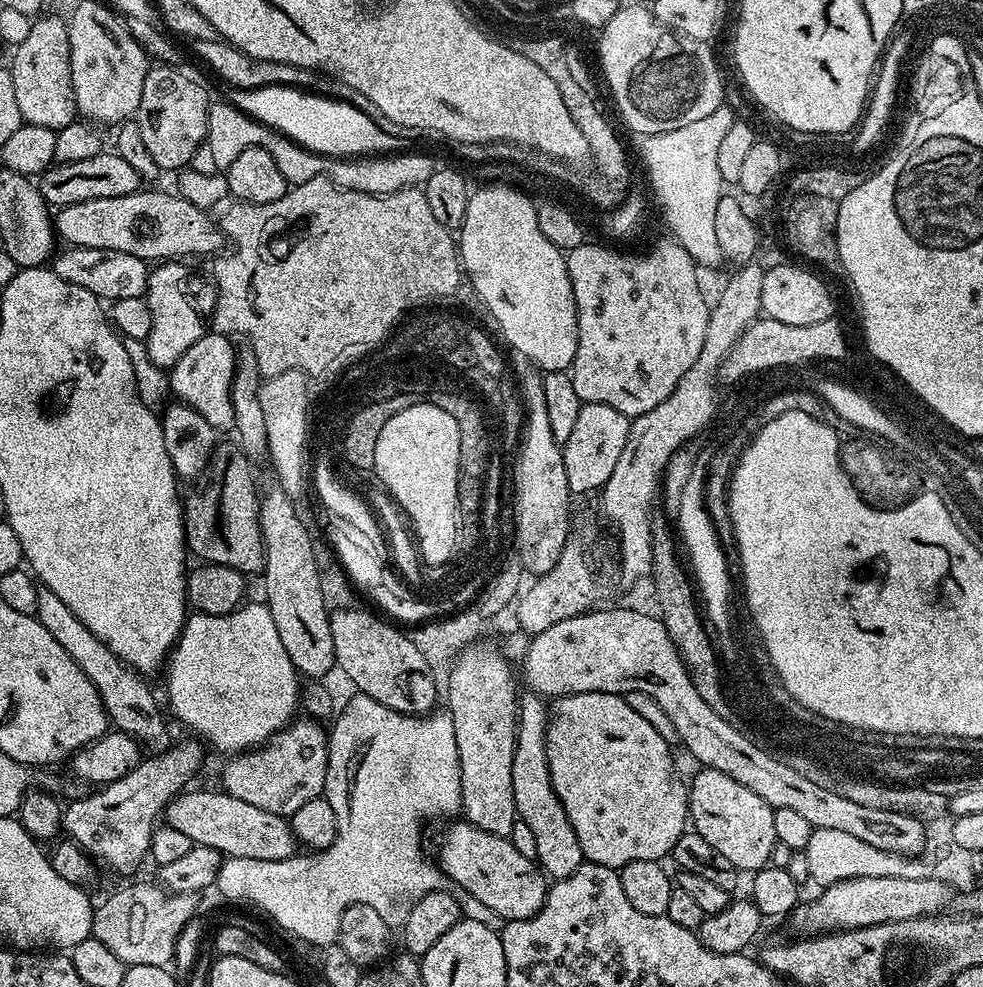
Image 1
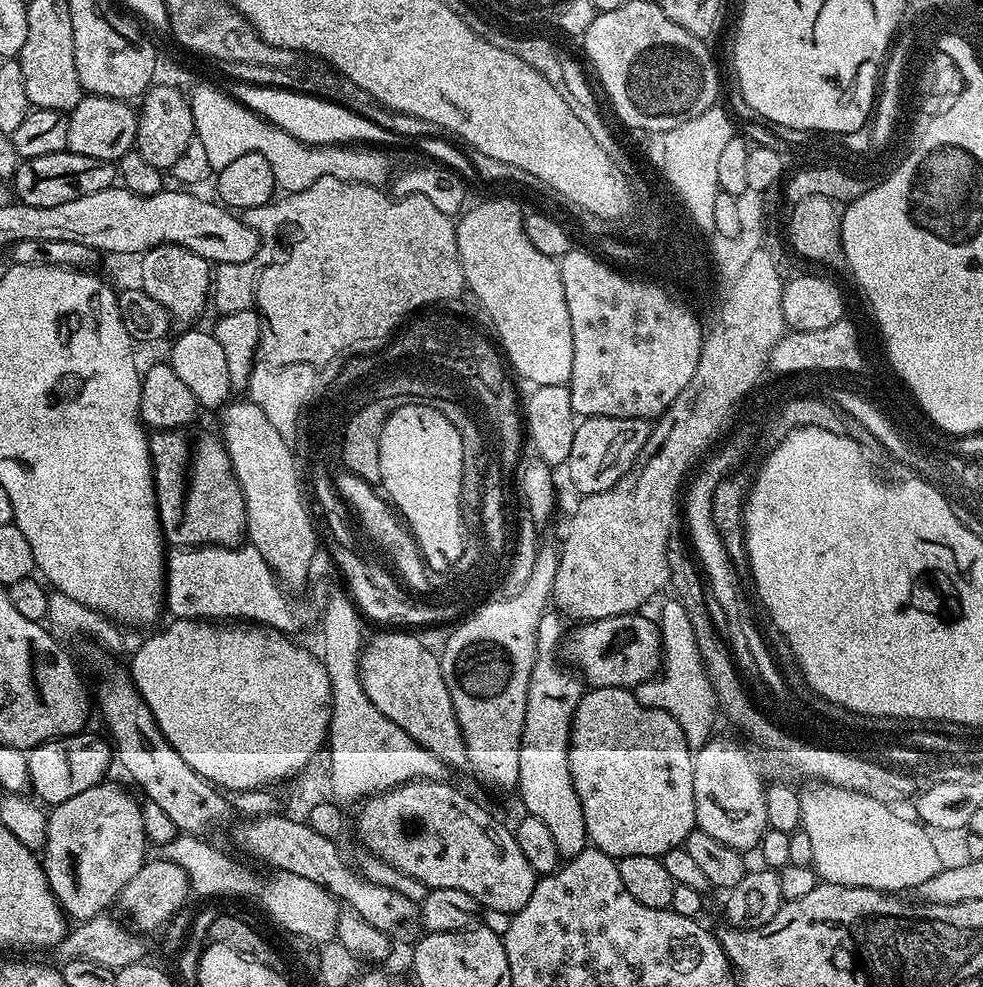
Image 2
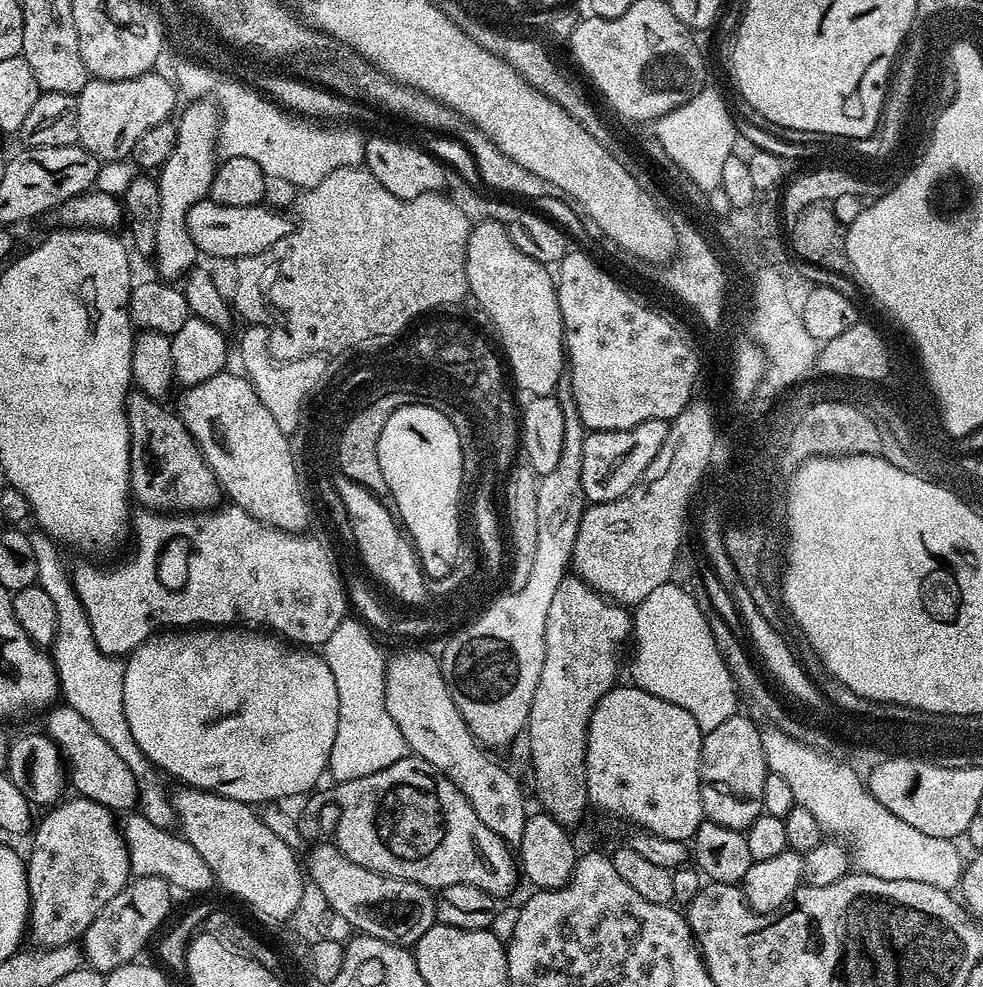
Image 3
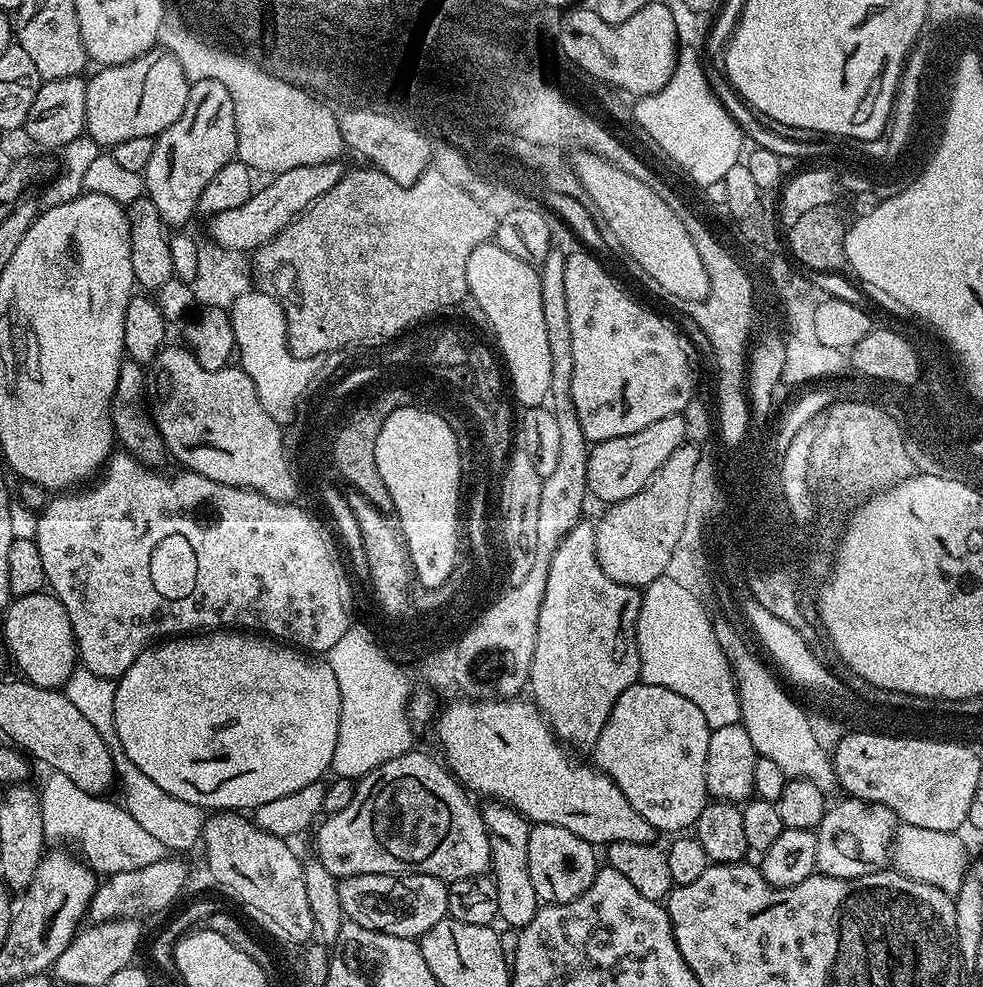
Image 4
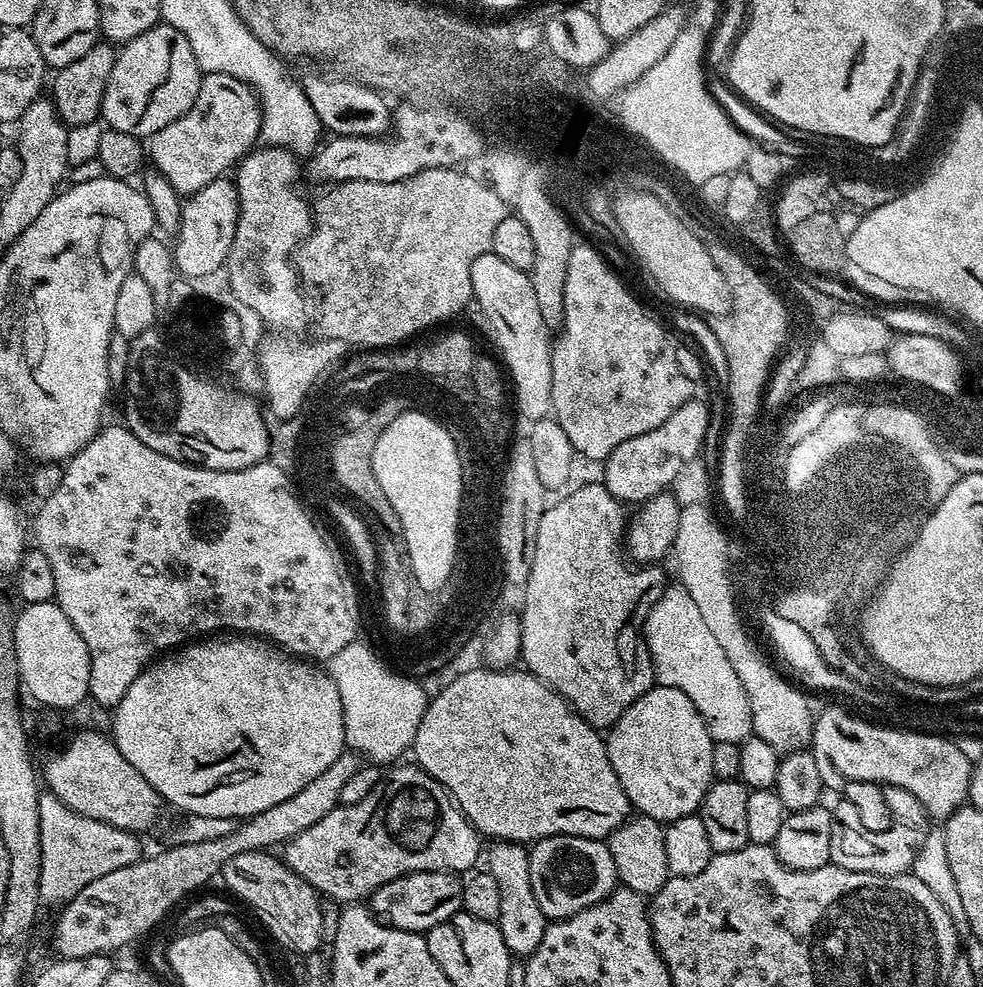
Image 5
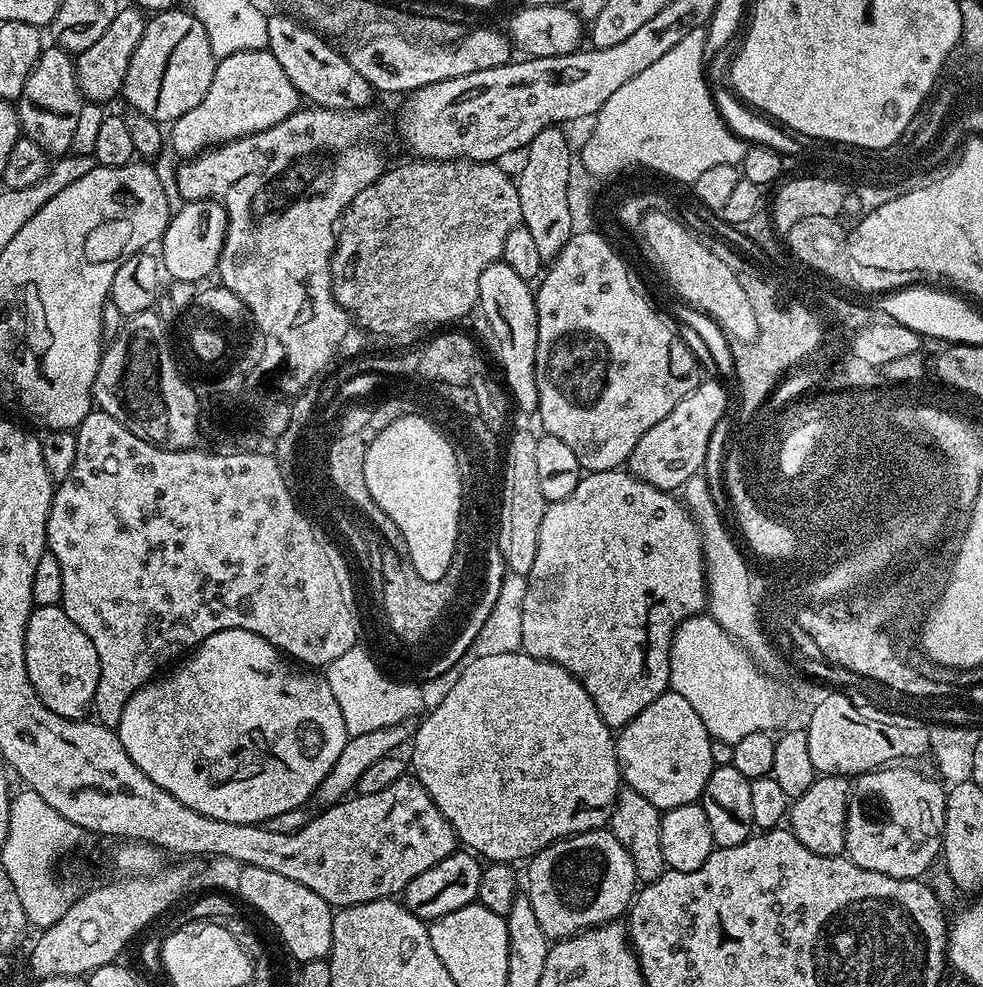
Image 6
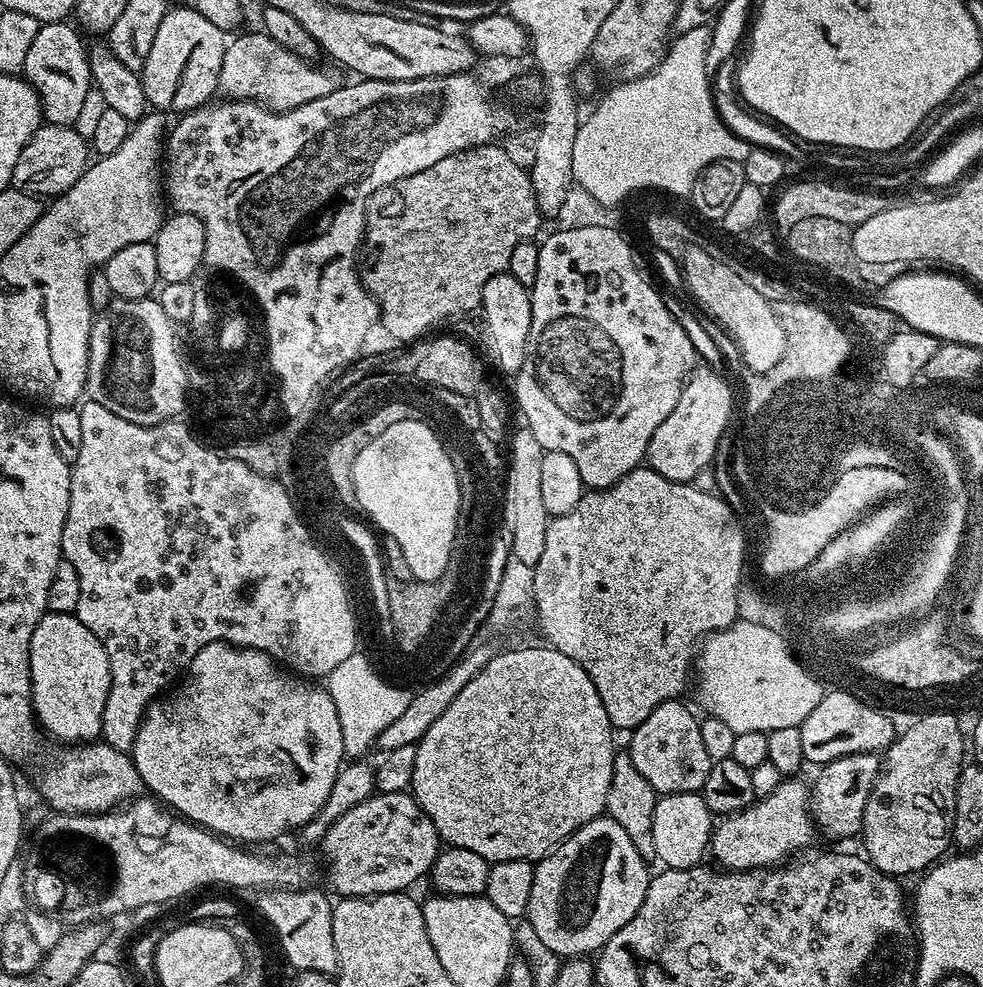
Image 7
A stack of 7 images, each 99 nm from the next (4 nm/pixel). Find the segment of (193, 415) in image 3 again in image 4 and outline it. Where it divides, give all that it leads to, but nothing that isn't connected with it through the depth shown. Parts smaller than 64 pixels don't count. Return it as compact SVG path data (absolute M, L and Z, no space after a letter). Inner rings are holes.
M187 347L161 348L146 368L146 400L150 405L152 421L164 439L167 455L177 456L183 467L197 472L214 482L235 488L249 488L274 500L277 496L292 496L292 480L285 463L289 459L285 447L285 429L258 402L254 382L238 366L206 370Z

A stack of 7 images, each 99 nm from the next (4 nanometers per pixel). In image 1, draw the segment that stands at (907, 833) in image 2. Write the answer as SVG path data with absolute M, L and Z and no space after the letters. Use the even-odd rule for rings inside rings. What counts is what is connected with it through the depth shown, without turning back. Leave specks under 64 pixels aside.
M815 829L804 853L806 862L810 862L811 883L820 884L819 886L836 884L840 880L849 880L859 876L893 876L894 878L922 880L930 872L929 866L927 868L923 864L923 859L898 856L895 852L883 852L854 838L854 834L842 834L842 830Z

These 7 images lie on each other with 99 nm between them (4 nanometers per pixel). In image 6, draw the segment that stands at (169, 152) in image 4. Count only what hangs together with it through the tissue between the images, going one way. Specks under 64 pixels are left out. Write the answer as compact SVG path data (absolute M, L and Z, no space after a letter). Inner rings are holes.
M245 48L244 51L230 56L221 56L217 59L214 78L210 78L210 90L206 90L206 98L194 106L194 110L186 110L182 118L171 121L172 136L170 132L170 148L180 155L180 158L191 158L222 144L229 144L243 136L249 136L262 130L270 130L278 122L282 122L290 114L294 114L301 107L300 92L286 78L286 70L278 66L278 58L262 48Z

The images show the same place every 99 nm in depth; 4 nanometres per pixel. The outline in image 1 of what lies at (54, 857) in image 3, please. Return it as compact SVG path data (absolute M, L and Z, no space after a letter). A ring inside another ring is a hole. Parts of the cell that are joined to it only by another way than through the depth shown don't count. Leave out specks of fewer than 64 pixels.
M199 738L188 739L192 740L180 740L177 744L175 741L163 752L141 759L140 764L130 769L122 778L89 791L81 800L71 801L62 812L63 831L79 844L88 856L97 861L100 859L106 867L113 868L116 872L134 871L149 855L158 812L163 813L169 802L191 785L188 783L195 778L196 771L204 764L204 751L206 751L204 741Z

